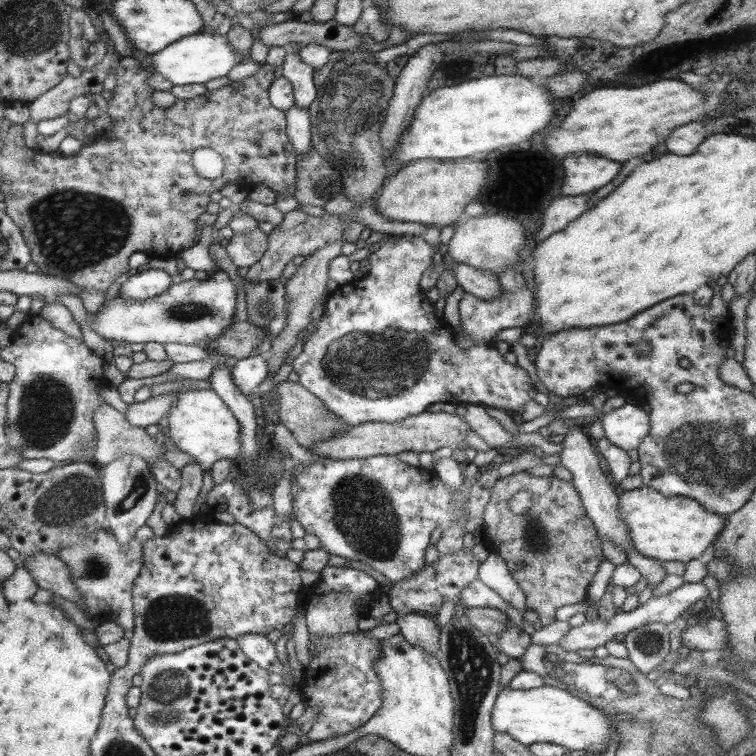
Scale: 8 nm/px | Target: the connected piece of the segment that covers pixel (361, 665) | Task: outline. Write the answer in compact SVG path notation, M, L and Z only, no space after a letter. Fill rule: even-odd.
M358 631L358 634L345 634L341 637L320 639L319 641L309 639L309 664L303 667L299 691L301 692L303 706L306 708L307 706L317 705L319 706L319 713L313 717L313 724L309 728L309 732L302 737L304 742L322 741L327 740L329 736L336 737L341 734L348 734L365 724L380 708L380 681L373 673L374 662L381 655L378 653L378 642L380 640L364 638L362 633Z

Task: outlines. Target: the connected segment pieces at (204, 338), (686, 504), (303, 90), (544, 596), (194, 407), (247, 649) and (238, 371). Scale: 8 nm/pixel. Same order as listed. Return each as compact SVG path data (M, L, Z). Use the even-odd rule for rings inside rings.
M220 270L214 271L203 280L189 279L177 284L169 285L167 291L143 301L137 299L121 299L114 297L107 305L99 307L96 312L88 313L89 328L104 340L115 340L129 344L145 344L159 342L159 344L195 344L205 348L207 352L214 352L207 348L207 343L225 332L225 327L231 325L235 318L237 304L237 286L229 276Z
M649 487L623 491L617 512L629 530L629 542L639 552L659 562L689 562L697 559L717 540L725 518L711 514L700 503L683 496L662 495Z
M287 48L281 65L281 77L293 86L293 102L297 108L310 108L317 97L313 85L313 69L305 64L293 48Z
M521 471L497 479L484 506L481 528L493 546L492 552L505 561L511 577L523 591L526 608L537 614L542 626L556 621L558 608L585 600L587 586L603 560L596 527L585 516L579 497L567 481L553 475L537 477ZM517 492L531 496L535 505L533 514L515 516L509 510L507 500Z
M187 388L181 391L181 393L174 398L171 409L167 411L167 416L164 421L167 424L167 428L169 428L168 432L171 442L173 442L181 452L189 454L189 456L195 460L195 463L201 467L202 473L211 470L215 461L220 461L225 458L237 461L239 454L241 454L240 423L237 422L236 416L228 410L228 407L224 404L223 400L219 398L216 391L211 388L200 390Z
M245 634L237 638L236 643L252 662L257 663L263 670L282 677L282 664L275 655L274 644L269 642L266 636Z
M251 355L236 359L231 367L231 380L241 394L249 394L265 380L267 376L266 355Z

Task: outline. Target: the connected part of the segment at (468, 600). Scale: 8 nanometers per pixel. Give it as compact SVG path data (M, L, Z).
M479 578L471 580L464 590L461 590L459 604L465 609L478 608L478 607L490 607L499 610L502 614L505 614L511 623L519 626L523 630L523 617L518 610L506 604L495 591L483 584Z

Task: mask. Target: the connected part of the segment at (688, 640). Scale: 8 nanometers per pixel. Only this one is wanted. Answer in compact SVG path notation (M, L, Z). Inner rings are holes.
M710 618L700 624L685 626L680 629L679 640L681 645L689 651L724 650L726 648L726 636L721 620Z

